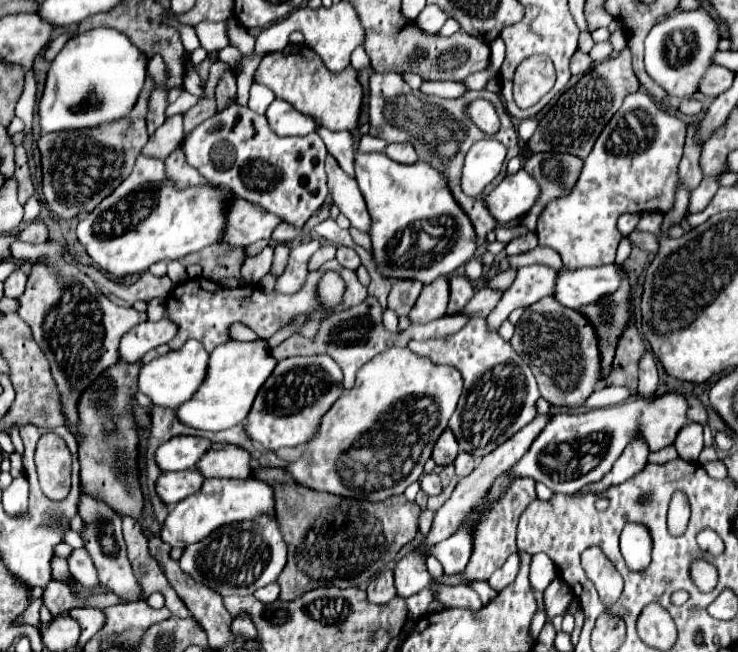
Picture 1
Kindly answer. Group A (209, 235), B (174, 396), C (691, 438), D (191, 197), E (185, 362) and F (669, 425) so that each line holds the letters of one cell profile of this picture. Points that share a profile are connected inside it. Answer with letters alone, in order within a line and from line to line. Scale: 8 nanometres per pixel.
A D
B E
C
F

